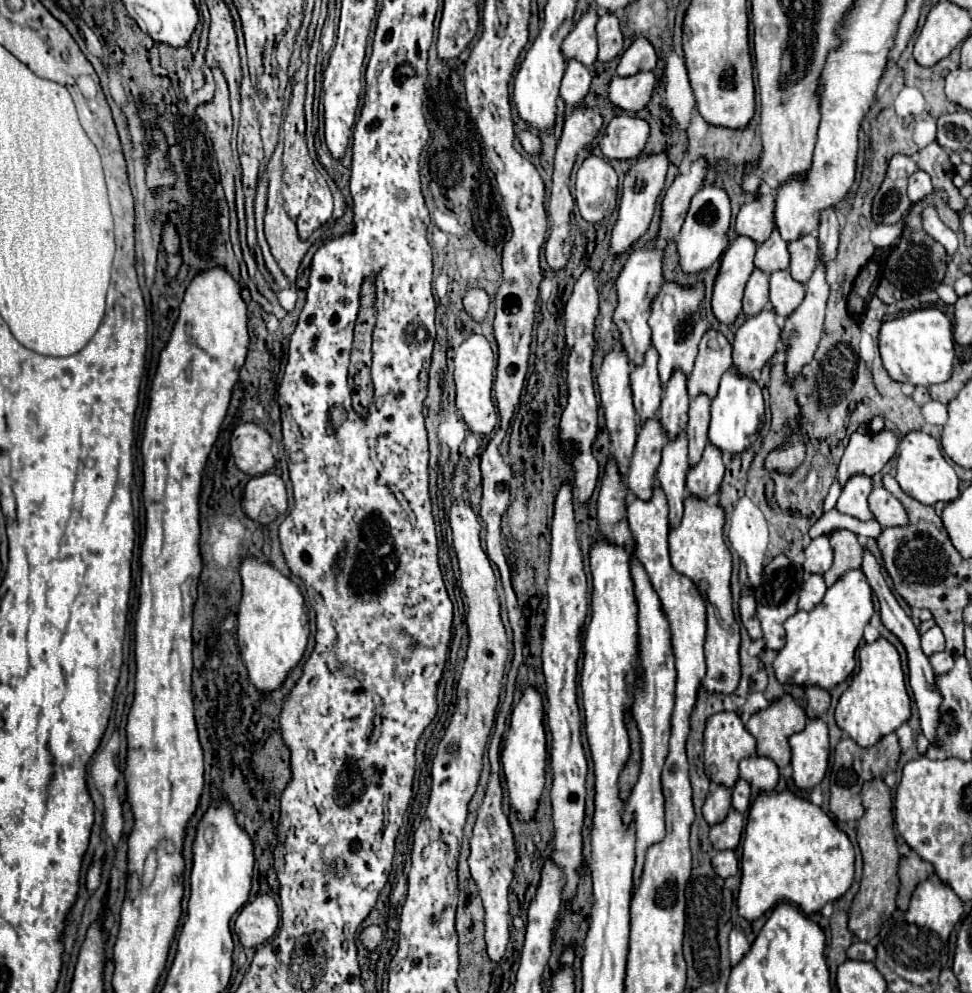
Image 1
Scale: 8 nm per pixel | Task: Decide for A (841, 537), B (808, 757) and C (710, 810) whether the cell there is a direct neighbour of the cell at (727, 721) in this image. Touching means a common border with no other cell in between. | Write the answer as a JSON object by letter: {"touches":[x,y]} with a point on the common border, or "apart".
{"A":"apart","B":"apart","C":{"touches":[722,784]}}

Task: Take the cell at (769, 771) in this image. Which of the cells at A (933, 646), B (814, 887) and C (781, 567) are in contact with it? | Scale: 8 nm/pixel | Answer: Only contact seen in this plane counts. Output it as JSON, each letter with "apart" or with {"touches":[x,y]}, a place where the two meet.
{"A":"apart","B":{"touches":[765,791]},"C":"apart"}

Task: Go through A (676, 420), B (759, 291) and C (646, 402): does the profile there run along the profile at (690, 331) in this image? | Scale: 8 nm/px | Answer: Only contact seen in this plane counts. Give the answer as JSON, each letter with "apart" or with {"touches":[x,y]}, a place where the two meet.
{"A":{"touches":[673,372]},"B":"apart","C":{"touches":[657,365]}}

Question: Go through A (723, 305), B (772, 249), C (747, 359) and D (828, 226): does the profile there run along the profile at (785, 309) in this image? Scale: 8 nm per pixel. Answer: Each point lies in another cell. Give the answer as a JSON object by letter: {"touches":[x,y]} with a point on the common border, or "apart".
{"A":"apart","B":{"touches":[778,270]},"C":{"touches":[774,310]},"D":"apart"}

